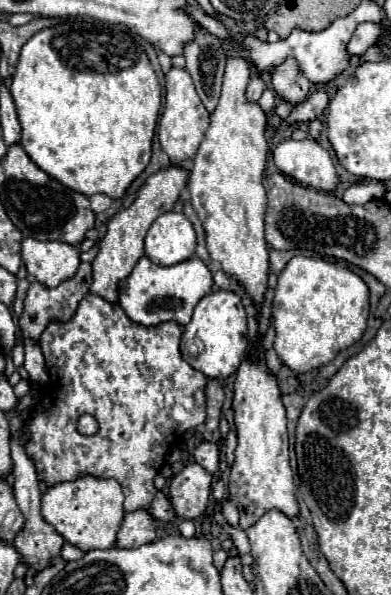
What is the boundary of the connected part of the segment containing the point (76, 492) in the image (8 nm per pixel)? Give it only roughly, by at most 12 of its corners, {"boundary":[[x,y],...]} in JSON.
{"boundary":[[81,477],[41,497],[43,519],[81,551],[111,549],[115,479]]}

